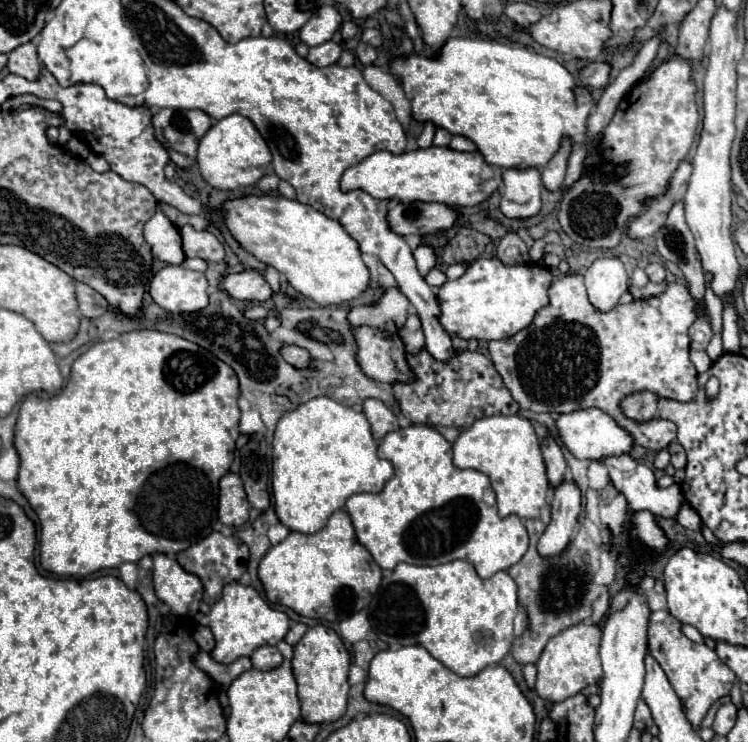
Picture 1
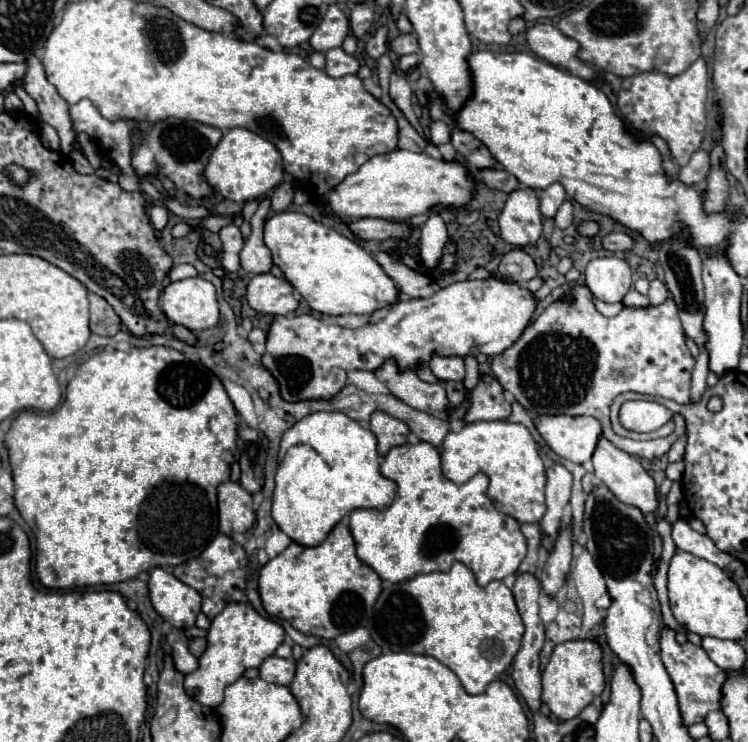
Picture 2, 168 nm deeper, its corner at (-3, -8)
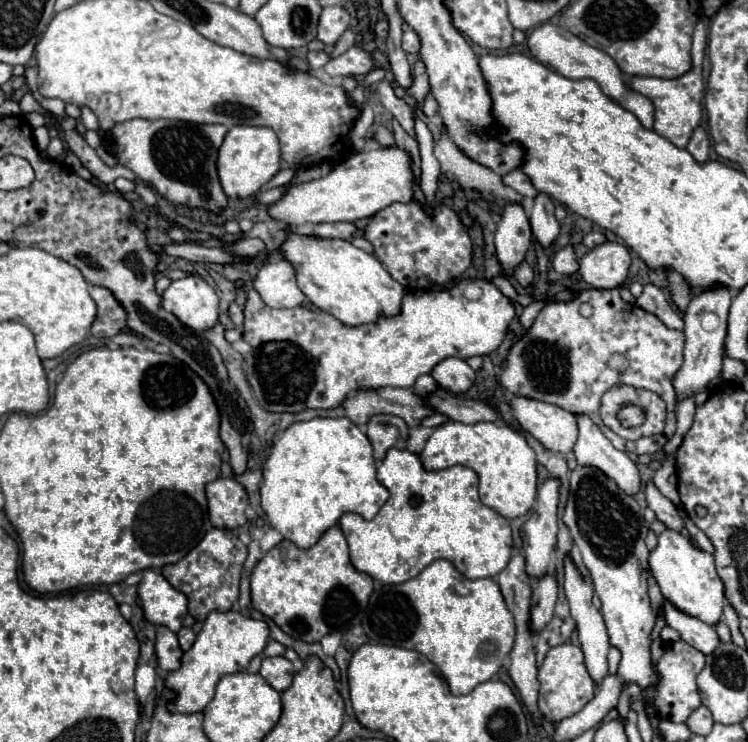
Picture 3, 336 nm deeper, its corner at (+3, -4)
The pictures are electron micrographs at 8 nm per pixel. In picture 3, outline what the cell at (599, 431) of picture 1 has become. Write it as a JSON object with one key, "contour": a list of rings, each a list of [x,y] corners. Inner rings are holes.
{"contour":[[[514,398],[510,402],[512,414],[522,426],[522,430],[530,432],[544,448],[568,454],[578,438],[576,414],[566,412],[560,406],[530,400],[530,398]]]}

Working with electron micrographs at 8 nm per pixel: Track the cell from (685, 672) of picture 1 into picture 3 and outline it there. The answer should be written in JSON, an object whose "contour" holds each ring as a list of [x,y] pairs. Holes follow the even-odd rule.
{"contour":[[[678,640],[666,646],[662,658],[658,660],[656,668],[660,674],[660,682],[656,688],[656,708],[660,718],[670,720],[670,722],[686,722],[688,716],[702,704],[700,702],[700,694],[698,694],[698,686],[696,686],[696,676],[700,674],[700,670],[704,670],[704,654],[696,648],[692,648],[688,642]]]}

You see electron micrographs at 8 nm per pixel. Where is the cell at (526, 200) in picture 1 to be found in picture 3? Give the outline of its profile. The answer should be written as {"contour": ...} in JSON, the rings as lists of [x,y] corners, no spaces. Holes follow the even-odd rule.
{"contour":[[[508,202],[504,206],[500,224],[496,228],[496,254],[502,268],[510,274],[522,260],[532,244],[532,228],[522,204]]]}

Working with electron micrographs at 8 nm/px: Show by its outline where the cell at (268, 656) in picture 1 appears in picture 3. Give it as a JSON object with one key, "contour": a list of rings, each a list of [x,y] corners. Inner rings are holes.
{"contour":[[[276,656],[276,658],[264,658],[262,660],[262,668],[260,668],[260,676],[278,692],[286,690],[292,684],[292,676],[294,676],[294,666],[290,660],[286,660],[284,656]]]}

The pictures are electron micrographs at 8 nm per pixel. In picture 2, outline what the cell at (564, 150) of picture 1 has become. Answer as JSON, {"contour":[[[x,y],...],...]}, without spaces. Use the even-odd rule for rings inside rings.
{"contour":[[[552,184],[552,186],[548,186],[548,188],[542,192],[542,196],[540,196],[540,212],[542,212],[542,216],[554,218],[556,212],[558,212],[558,208],[560,208],[560,204],[562,204],[564,200],[566,200],[566,192],[564,192],[562,184]]]}

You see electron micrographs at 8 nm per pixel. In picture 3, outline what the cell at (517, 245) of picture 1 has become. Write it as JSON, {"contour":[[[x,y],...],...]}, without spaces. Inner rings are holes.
{"contour":[[[522,262],[520,266],[516,266],[516,270],[514,270],[512,276],[514,276],[522,286],[530,286],[532,280],[534,280],[534,272],[532,272],[532,268],[530,268],[528,262]]]}

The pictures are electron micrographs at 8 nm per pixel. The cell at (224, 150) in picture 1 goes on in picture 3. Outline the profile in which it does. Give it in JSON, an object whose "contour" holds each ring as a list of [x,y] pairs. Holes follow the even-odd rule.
{"contour":[[[234,126],[228,130],[218,150],[218,178],[228,198],[254,196],[280,170],[280,144],[270,128]]]}

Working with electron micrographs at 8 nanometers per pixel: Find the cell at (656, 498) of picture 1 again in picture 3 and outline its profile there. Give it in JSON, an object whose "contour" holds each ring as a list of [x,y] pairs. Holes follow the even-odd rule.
{"contour":[[[584,414],[578,416],[578,442],[574,454],[580,466],[596,466],[608,478],[612,478],[620,490],[634,496],[640,490],[640,472],[628,454],[616,450],[600,428]]]}

